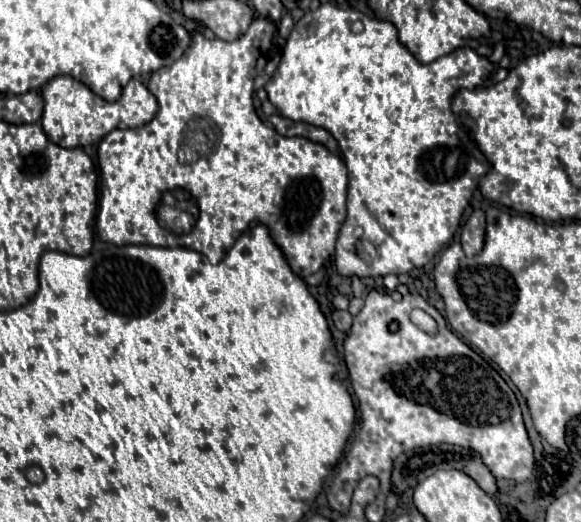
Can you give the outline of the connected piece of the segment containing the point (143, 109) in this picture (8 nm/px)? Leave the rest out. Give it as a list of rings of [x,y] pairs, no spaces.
[[[59,75],[59,77],[53,77],[43,87],[43,101],[45,101],[45,109],[43,109],[41,125],[47,133],[47,137],[59,147],[85,147],[85,145],[97,143],[109,131],[141,127],[141,125],[149,123],[157,113],[157,99],[137,79],[131,79],[125,85],[123,95],[117,101],[109,103],[109,101],[101,99],[99,95],[95,95],[81,81],[77,81],[69,75]]]

